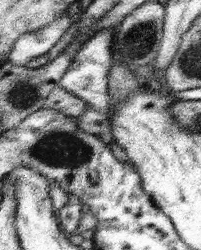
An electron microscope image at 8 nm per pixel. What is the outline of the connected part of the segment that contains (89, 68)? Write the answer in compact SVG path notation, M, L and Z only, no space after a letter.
M109 27L96 32L92 37L85 40L80 46L80 50L75 53L75 57L73 57L74 62L59 81L59 87L64 88L67 92L74 94L87 103L84 114L76 117L78 127L89 134L94 134L103 139L107 146L114 142L109 120L111 110L108 93L109 69L115 64L111 53L113 33L114 29Z

